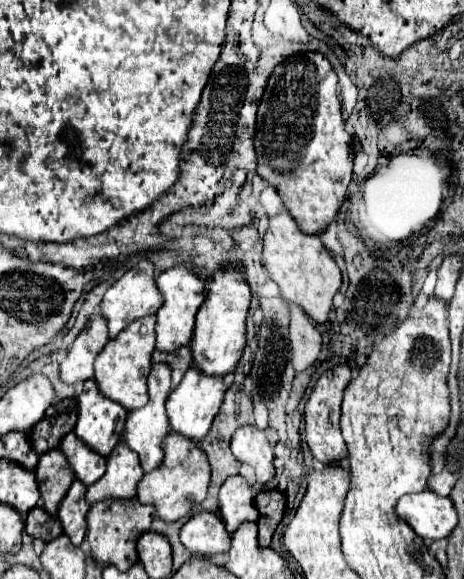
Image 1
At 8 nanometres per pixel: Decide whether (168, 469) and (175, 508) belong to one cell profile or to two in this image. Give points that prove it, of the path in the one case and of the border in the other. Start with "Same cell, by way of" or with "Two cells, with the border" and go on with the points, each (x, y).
Same cell, by way of (182, 501)

